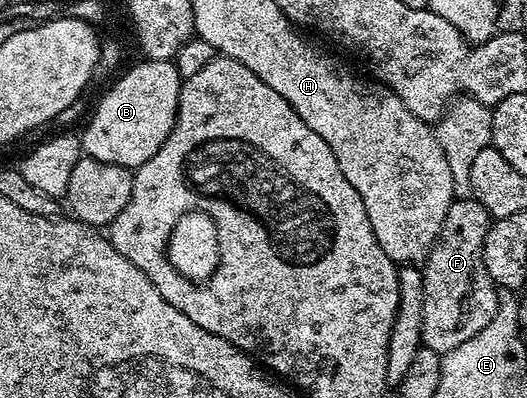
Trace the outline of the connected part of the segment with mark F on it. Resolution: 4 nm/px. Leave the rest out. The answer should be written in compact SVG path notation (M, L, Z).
M474 197L455 199L451 207L447 207L447 215L443 219L443 227L433 240L429 254L425 256L421 274L423 275L423 335L422 346L439 354L447 354L461 343L471 339L482 331L488 323L491 313L498 303L498 288L493 284L491 275L487 275L487 267L483 267L483 239L487 239L491 218L487 207Z

